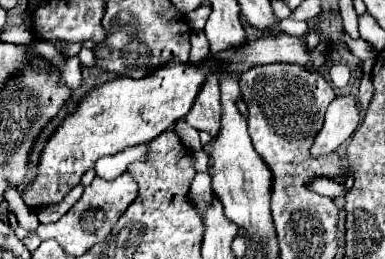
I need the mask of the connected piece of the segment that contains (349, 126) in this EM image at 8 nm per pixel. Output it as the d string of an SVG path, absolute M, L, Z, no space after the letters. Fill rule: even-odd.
M337 96L327 112L321 132L315 136L311 146L311 156L327 156L335 152L359 126L359 108L353 96Z

